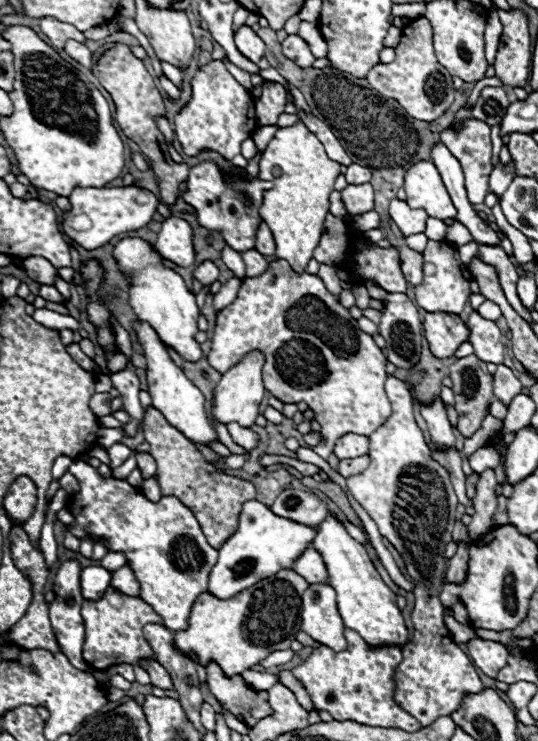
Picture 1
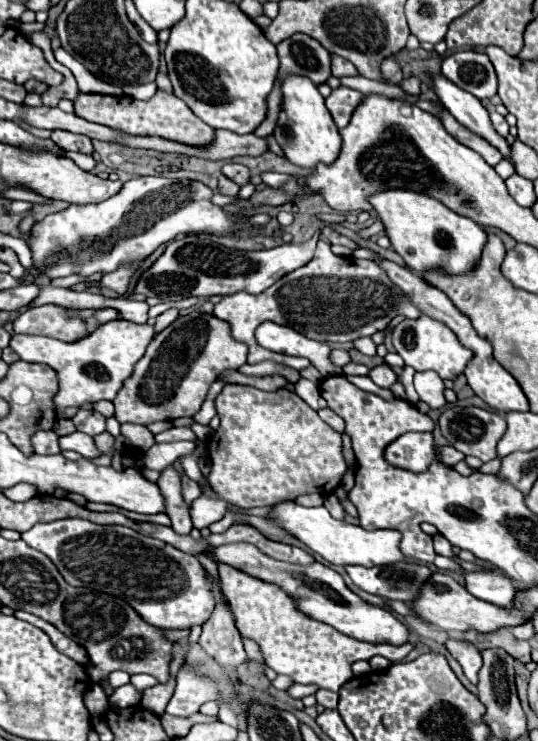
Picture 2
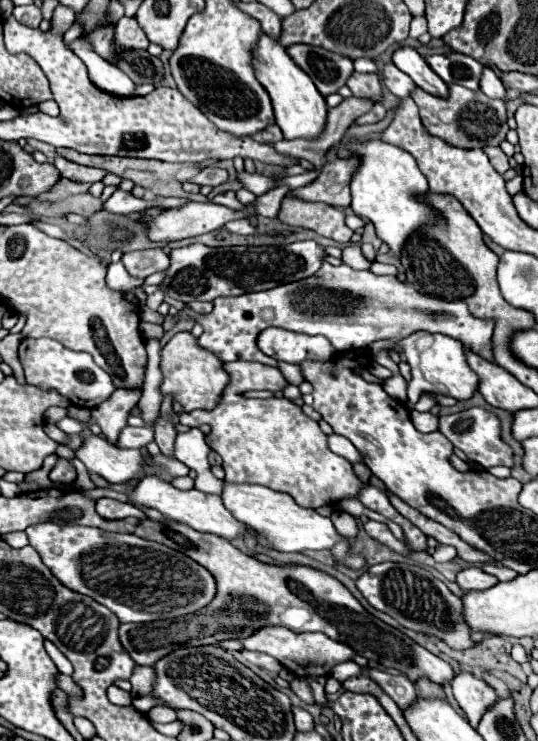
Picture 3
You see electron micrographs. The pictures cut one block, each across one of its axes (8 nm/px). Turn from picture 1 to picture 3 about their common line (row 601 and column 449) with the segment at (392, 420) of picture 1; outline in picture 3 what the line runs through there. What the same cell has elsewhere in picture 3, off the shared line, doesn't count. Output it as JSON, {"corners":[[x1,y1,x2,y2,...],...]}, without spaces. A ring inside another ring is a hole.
{"corners":[[470,408,458,414,450,414,450,416,440,416,440,428,438,428,456,448,460,448,468,460,484,466,484,468,492,468,492,466,512,466,512,448,502,442,500,438,500,422,498,418,484,410,484,408]]}

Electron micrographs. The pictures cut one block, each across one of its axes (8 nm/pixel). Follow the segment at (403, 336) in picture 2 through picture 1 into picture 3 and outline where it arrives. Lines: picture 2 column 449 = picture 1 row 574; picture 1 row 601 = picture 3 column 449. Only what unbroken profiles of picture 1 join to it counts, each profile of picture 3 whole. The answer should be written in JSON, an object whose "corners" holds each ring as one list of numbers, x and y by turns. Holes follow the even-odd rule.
{"corners":[[412,332,410,336,402,340,380,340,372,342,368,346,370,354,378,354,380,350,388,348,402,348,404,358,412,368,412,380,408,382,407,400,414,407,422,392,434,392,442,396,452,396,456,400,468,400,476,392,478,376,472,372,472,368,466,364,464,352,462,352,462,342,452,340,442,334,428,334,428,332]]}

